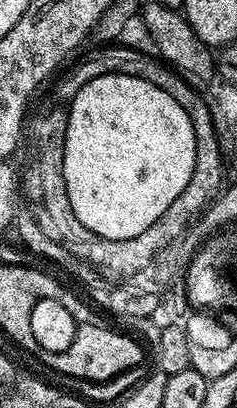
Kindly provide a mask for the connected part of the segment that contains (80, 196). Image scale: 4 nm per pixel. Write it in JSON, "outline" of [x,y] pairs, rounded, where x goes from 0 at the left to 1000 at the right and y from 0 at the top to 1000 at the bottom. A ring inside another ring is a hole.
{"outline":[[[418,186],[295,245],[266,387],[278,478],[325,542],[426,581],[540,586],[612,571],[612,561],[667,542],[679,522],[793,466],[785,458],[810,456],[827,385],[831,346],[797,277],[781,277],[696,218],[595,199],[595,189]]]}

